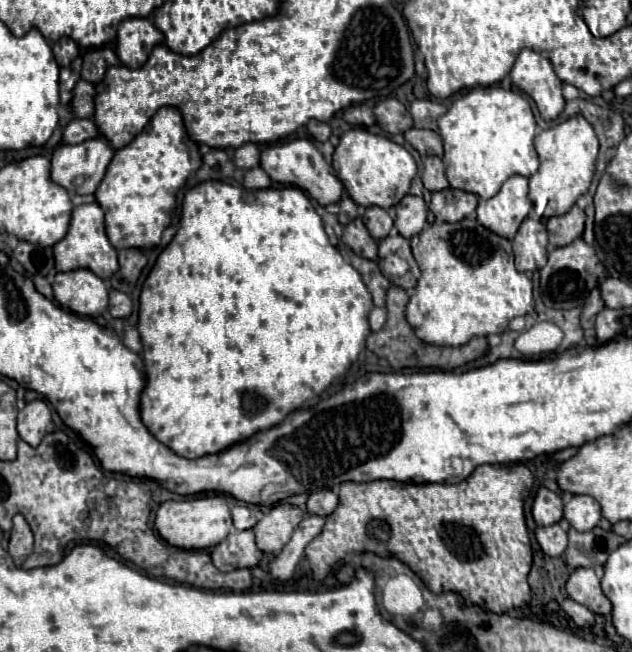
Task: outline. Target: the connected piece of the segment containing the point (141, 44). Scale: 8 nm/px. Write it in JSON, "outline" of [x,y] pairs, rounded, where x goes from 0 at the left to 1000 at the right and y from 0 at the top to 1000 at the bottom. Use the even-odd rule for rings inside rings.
{"outline":[[[204,28],[185,46],[185,86],[198,101],[223,104],[233,95],[239,77],[255,64],[258,64],[258,52],[252,49],[252,43],[245,43],[245,37],[236,28]]]}

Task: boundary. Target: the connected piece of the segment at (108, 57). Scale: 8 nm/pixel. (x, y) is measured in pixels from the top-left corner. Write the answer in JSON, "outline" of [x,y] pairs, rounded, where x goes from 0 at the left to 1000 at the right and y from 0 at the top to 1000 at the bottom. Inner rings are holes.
{"outline":[[[150,74],[150,77],[141,77],[134,86],[131,86],[131,107],[128,107],[128,120],[144,126],[144,129],[153,129],[166,107],[172,101],[182,101],[188,98],[185,86],[179,77],[172,74]]]}

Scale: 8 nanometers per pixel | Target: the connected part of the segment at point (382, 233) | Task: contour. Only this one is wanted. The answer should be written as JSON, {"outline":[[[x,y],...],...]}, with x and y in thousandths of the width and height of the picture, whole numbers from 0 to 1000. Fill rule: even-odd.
{"outline":[[[600,316],[581,319],[581,325],[578,325],[578,331],[574,331],[574,340],[578,340],[581,353],[587,356],[587,362],[590,362],[593,368],[609,365],[609,362],[616,359],[616,353],[622,350],[619,331],[612,328],[612,322],[606,322],[606,319],[600,319]]]}

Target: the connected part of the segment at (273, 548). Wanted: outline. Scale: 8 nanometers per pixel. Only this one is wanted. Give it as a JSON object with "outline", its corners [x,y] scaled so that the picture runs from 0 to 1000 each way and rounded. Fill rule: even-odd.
{"outline":[[[438,773],[419,788],[400,810],[407,825],[407,840],[422,850],[441,850],[473,801],[479,798],[479,785],[460,773]]]}

